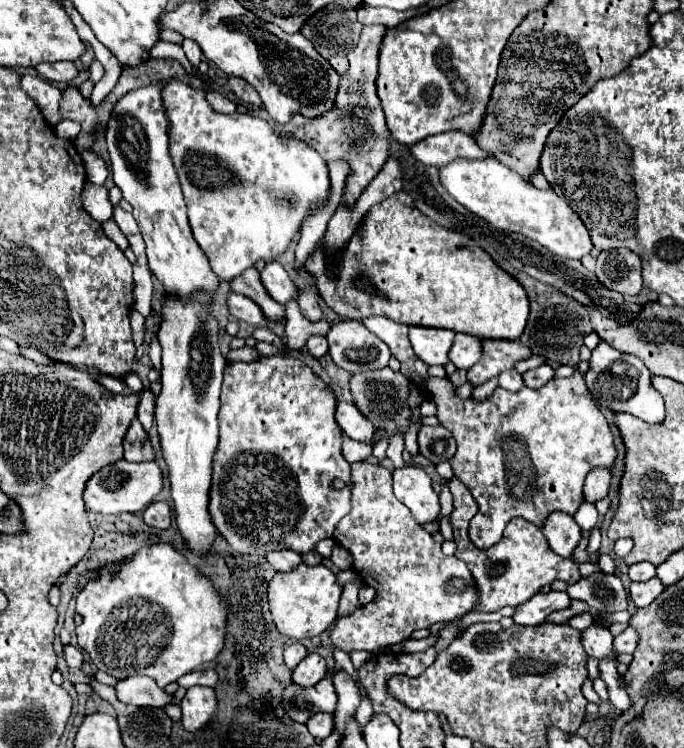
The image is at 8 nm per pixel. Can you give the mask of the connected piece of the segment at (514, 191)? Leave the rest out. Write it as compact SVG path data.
M493 157L481 159L481 161L479 159L473 159L473 161L457 159L457 163L449 163L449 165L441 167L441 183L465 209L469 209L477 217L485 219L489 225L493 225L501 231L521 233L521 235L541 243L549 251L553 251L553 255L561 255L565 259L583 259L593 249L593 241L591 241L591 235L589 235L585 223L557 193L553 193L551 189L543 191L543 189L533 187L529 181L521 179L515 171L511 171L509 167L505 167L503 163L499 163Z

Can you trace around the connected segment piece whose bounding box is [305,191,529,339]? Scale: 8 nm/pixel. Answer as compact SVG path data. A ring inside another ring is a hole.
M397 191L389 195L385 201L371 207L367 217L363 219L361 229L349 241L347 251L341 253L335 261L335 269L337 269L335 281L331 281L325 275L325 267L327 267L325 255L317 247L313 255L309 255L305 269L315 275L319 295L325 299L325 303L343 319L361 321L371 315L385 315L397 323L443 327L459 333L477 335L481 339L519 339L527 325L529 297L523 285L505 269L501 269L491 259L491 255L485 249L481 249L477 243L473 243L467 235L449 231L437 225L435 221L431 221L427 215L423 215L405 191ZM359 277L365 277L381 293L381 297L369 295L365 291L357 291L355 279Z

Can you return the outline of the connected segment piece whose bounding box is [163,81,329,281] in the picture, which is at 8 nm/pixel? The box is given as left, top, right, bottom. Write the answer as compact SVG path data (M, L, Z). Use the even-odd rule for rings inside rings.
M171 81L163 87L163 105L171 121L169 153L175 163L187 203L189 225L195 241L209 259L219 279L233 279L257 259L271 261L281 255L299 233L309 205L323 205L329 195L327 163L309 145L297 145L293 137L281 137L271 123L251 113L217 113L205 99L205 91L189 83Z

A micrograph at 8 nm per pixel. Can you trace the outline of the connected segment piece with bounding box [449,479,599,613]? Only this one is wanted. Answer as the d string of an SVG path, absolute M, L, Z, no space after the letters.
M453 479L449 489L453 495L453 511L449 515L449 521L453 525L453 541L457 543L455 557L459 557L461 561L465 561L469 565L469 569L477 581L477 589L479 589L479 603L477 603L475 611L487 613L487 611L497 611L505 605L517 607L517 603L525 603L535 593L539 593L539 589L543 585L549 585L555 579L561 579L565 583L577 583L581 579L579 563L591 561L591 559L597 561L597 557L599 557L599 555L589 557L585 553L587 539L581 539L581 545L575 551L575 559L557 557L557 553L553 553L549 549L541 529L525 519L513 519L507 525L507 529L497 545L493 545L489 549L473 547L473 543L467 537L467 527L469 527L469 519L477 513L477 503L473 503L469 489L459 479Z

